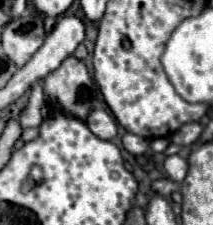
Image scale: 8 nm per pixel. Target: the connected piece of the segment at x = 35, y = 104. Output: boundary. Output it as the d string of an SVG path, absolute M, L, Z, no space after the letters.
M33 86L29 104L21 112L21 118L19 118L19 122L21 122L23 128L41 126L41 122L43 122L43 118L41 118L41 104L43 104L43 90L41 90L41 86Z

